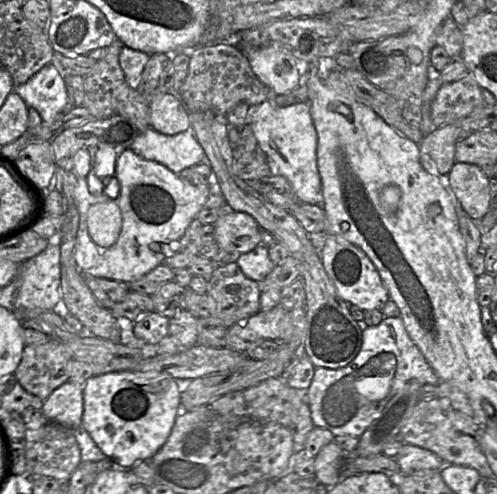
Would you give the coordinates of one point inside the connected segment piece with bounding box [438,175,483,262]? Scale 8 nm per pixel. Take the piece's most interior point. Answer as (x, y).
(471, 231)

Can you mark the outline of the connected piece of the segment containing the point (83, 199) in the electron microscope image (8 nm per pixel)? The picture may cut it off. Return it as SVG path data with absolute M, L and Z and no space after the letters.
M130 148L122 151L116 158L114 175L119 184L119 195L113 199L121 211L122 228L117 241L112 246L103 248L96 245L89 236L87 212L93 204L112 200L104 194L105 186L101 195L91 195L87 179L80 176L75 168L67 174L79 212L74 249L77 267L96 277L127 284L163 263L166 252L184 235L212 193L209 186L189 183L166 166L141 158Z

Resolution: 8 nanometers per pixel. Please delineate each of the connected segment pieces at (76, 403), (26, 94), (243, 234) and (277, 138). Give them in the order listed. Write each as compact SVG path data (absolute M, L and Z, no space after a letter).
M67 381L44 400L41 412L47 420L75 430L81 426L83 410L83 386Z
M49 63L23 84L14 86L27 104L35 108L46 124L53 124L56 117L69 104L64 77Z
M226 211L212 225L215 240L223 251L243 254L262 243L262 229L247 213Z
M274 98L268 99L252 110L248 123L257 139L259 149L265 153L273 168L271 175L285 177L292 185L297 201L322 205L322 185L317 165L318 137L309 103L282 107L274 102Z

